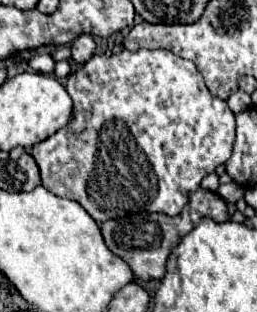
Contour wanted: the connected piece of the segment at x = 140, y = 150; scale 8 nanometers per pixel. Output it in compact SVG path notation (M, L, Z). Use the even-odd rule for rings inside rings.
M125 49L125 51L111 55L111 57L107 57L103 53L93 55L83 67L79 67L77 71L73 71L67 77L65 89L67 89L69 97L73 99L73 119L71 119L71 123L67 123L63 129L59 129L49 139L35 145L31 149L31 155L41 169L41 185L45 189L49 189L51 193L59 195L59 197L67 197L67 199L77 201L97 223L103 223L103 221L109 221L109 219L119 219L119 217L125 217L127 213L137 213L137 211L165 213L169 217L175 217L187 205L187 201L191 199L191 193L195 193L195 189L201 187L201 181L209 173L215 173L215 169L231 157L231 149L233 149L233 143L235 143L235 113L229 109L229 105L223 99L215 97L207 89L203 75L199 73L199 69L195 67L193 61L181 59L181 57L173 55L171 51L163 51L163 49L159 49L159 51L149 51L149 49L127 51Z

